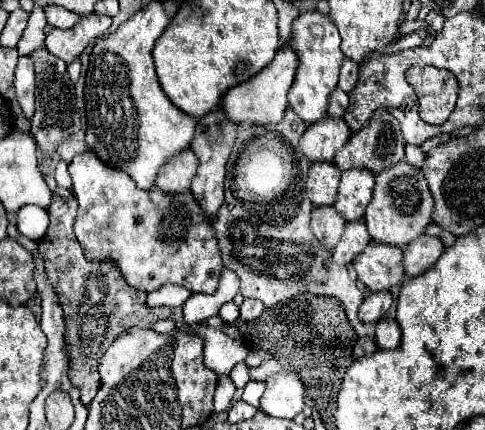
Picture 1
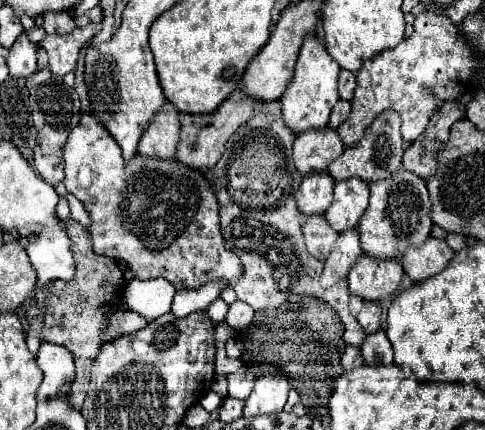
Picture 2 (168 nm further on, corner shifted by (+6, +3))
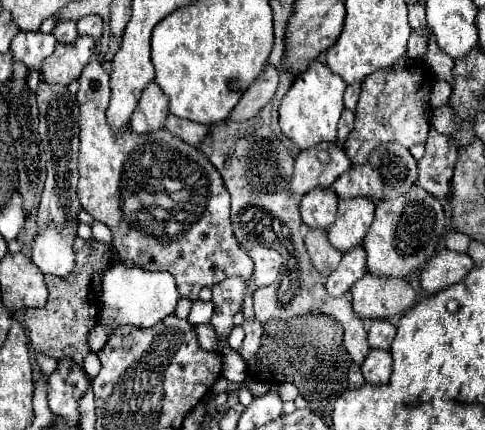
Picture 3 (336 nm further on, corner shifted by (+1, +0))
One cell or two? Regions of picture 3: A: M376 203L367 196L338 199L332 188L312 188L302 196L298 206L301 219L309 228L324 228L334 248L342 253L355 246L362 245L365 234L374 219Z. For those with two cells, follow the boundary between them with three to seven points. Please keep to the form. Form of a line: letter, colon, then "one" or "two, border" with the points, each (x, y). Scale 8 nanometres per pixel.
A: two, border (338, 199), (336, 214), (328, 229)

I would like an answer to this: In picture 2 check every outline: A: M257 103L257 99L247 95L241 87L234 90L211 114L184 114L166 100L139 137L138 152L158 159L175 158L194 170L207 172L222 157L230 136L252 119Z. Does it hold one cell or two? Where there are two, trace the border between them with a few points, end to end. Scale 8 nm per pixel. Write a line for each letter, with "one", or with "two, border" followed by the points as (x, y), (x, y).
A: two, border (179, 112), (179, 138), (175, 150), (175, 158)

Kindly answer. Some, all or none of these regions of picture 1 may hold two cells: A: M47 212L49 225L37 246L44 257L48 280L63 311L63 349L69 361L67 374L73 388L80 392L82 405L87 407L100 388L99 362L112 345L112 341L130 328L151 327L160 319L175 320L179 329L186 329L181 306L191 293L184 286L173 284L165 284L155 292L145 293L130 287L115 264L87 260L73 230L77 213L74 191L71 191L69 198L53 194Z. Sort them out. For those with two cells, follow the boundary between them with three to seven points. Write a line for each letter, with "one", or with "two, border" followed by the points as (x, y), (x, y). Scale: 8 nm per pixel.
A: two, border (147, 293), (145, 302), (149, 306), (167, 305), (180, 307)

